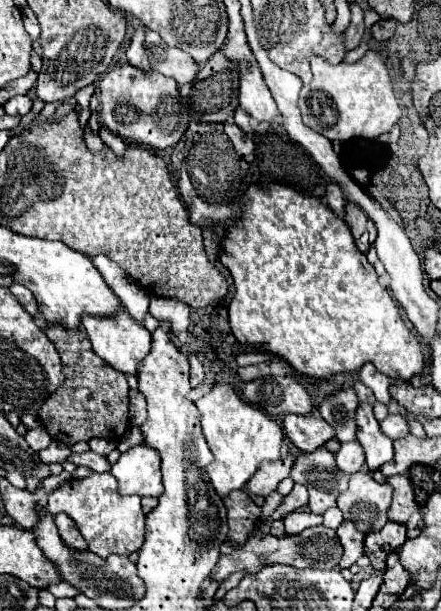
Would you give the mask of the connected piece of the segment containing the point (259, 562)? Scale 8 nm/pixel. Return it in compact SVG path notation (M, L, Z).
M323 525L305 529L297 535L283 535L283 537L275 537L271 533L267 533L267 535L253 533L253 535L249 535L249 539L243 545L233 545L231 541L225 541L225 545L221 545L221 559L215 565L211 579L221 583L223 579L227 579L231 573L237 573L237 571L255 575L257 571L261 571L267 565L291 565L295 569L333 569L333 567L337 567L341 555L343 555L343 547L341 547L335 531L327 529Z

